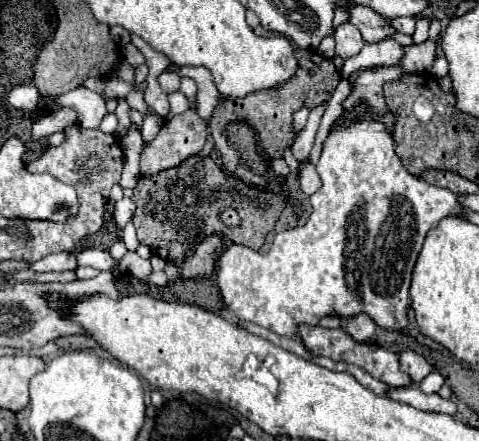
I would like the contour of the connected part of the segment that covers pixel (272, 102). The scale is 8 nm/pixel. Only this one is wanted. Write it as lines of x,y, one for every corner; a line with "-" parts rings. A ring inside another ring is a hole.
299,50
297,52
297,62
299,62
299,68
293,74
293,78
285,80
277,88
257,90
257,92
247,94
245,98
219,98
219,104
215,106
213,116
209,120
209,128
211,128
211,134
215,138
215,146
221,152
223,168
227,172
231,172
231,174
235,174
239,178
243,176
241,172
237,172
237,162
233,158
233,150
229,150
229,146
227,146
227,136
225,136
227,122
231,122
231,120
245,120
249,126
253,126
259,132
261,142
265,146
265,152
271,158
279,158
279,156
283,156
283,148
289,148
291,142
293,142
293,138
297,136
297,134
291,132
293,114
303,104
307,104
309,108
313,108
313,106
329,100
329,96
337,88
337,84
339,84
339,72
335,70
333,60
323,58
317,52
313,52
313,50

